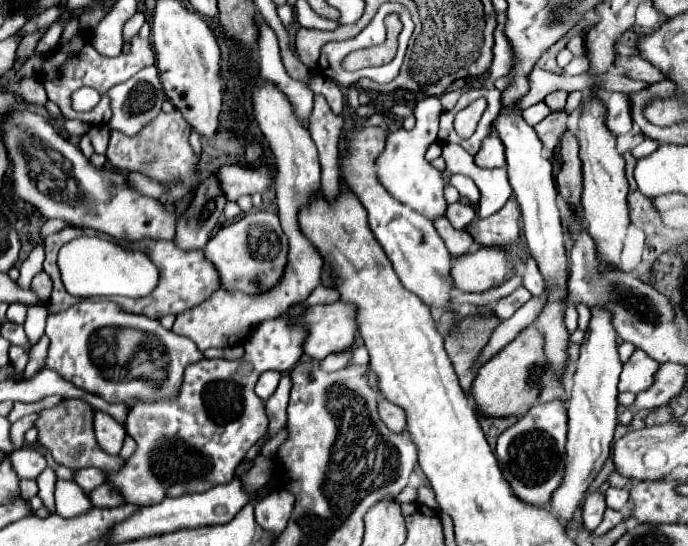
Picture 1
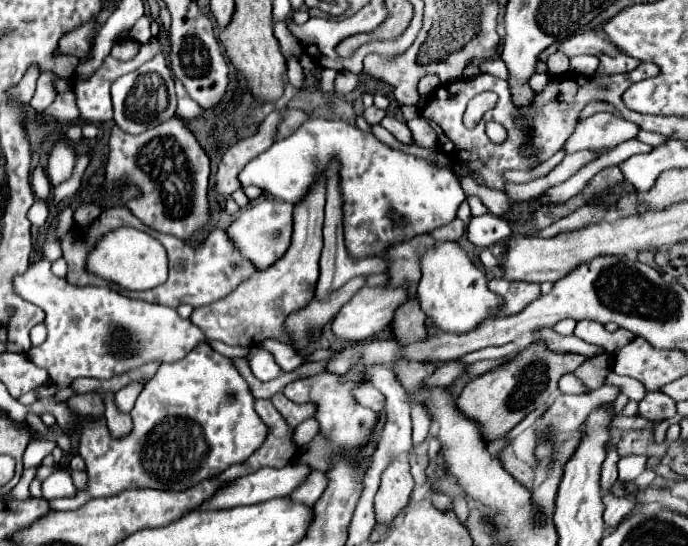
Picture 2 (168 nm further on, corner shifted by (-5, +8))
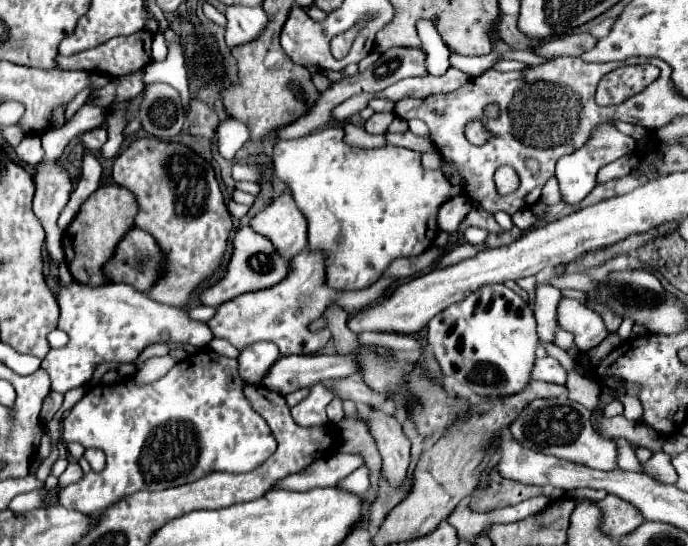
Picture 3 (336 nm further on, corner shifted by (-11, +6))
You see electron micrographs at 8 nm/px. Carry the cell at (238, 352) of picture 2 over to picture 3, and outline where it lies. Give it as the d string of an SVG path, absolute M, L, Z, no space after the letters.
M57 281L55 299L59 305L57 329L69 335L69 343L61 349L51 349L41 367L49 371L51 389L57 393L89 383L101 363L133 363L149 345L187 343L205 349L213 339L211 329L205 323L189 319L187 311L153 301L125 283L91 287L79 281L71 281L69 285Z

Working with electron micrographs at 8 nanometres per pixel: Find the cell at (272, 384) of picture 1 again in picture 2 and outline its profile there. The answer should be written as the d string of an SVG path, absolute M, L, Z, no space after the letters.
M255 345L255 347L249 349L247 361L249 361L249 367L251 367L253 375L259 381L271 381L271 379L275 379L281 373L279 365L275 363L275 357L267 349L263 349L259 345Z

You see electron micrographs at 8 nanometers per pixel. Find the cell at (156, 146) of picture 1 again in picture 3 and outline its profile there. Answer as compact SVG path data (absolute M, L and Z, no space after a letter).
M143 137L135 139L115 159L113 181L135 195L139 205L135 225L147 229L167 253L167 271L159 285L151 289L149 297L165 305L183 307L189 303L197 285L221 263L233 229L213 167L183 143Z

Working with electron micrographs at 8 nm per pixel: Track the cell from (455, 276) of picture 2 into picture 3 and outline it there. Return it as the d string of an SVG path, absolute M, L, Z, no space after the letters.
M503 283L483 285L463 301L449 305L429 321L427 329L429 329L427 333L429 349L435 353L443 373L447 377L455 377L459 383L467 385L479 397L515 395L519 393L519 389L523 389L531 381L529 371L533 367L535 347L539 343L535 333L535 317L529 305L517 293L507 289Z

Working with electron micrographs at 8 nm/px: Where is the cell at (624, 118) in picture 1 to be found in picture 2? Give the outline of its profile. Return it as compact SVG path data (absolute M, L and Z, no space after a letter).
M597 113L577 123L573 135L565 141L565 153L577 151L609 151L623 141L633 139L639 133L635 123L625 121L623 117L615 117L611 113Z

